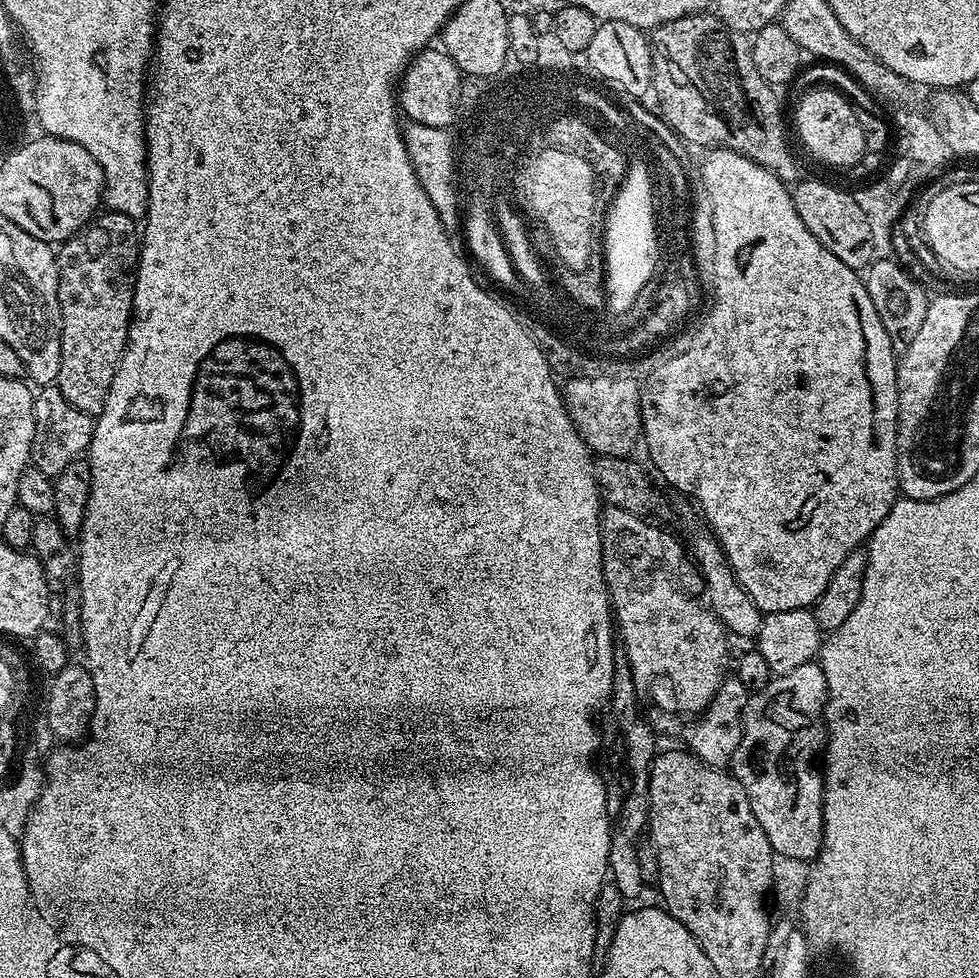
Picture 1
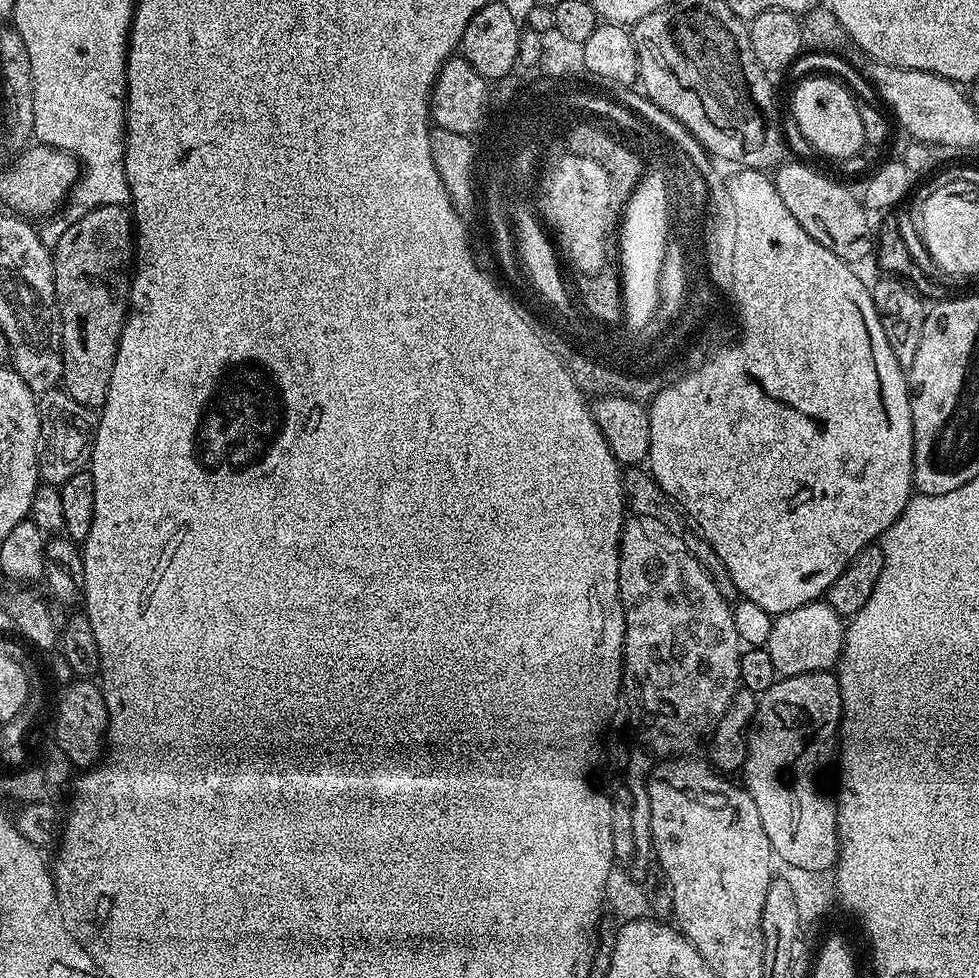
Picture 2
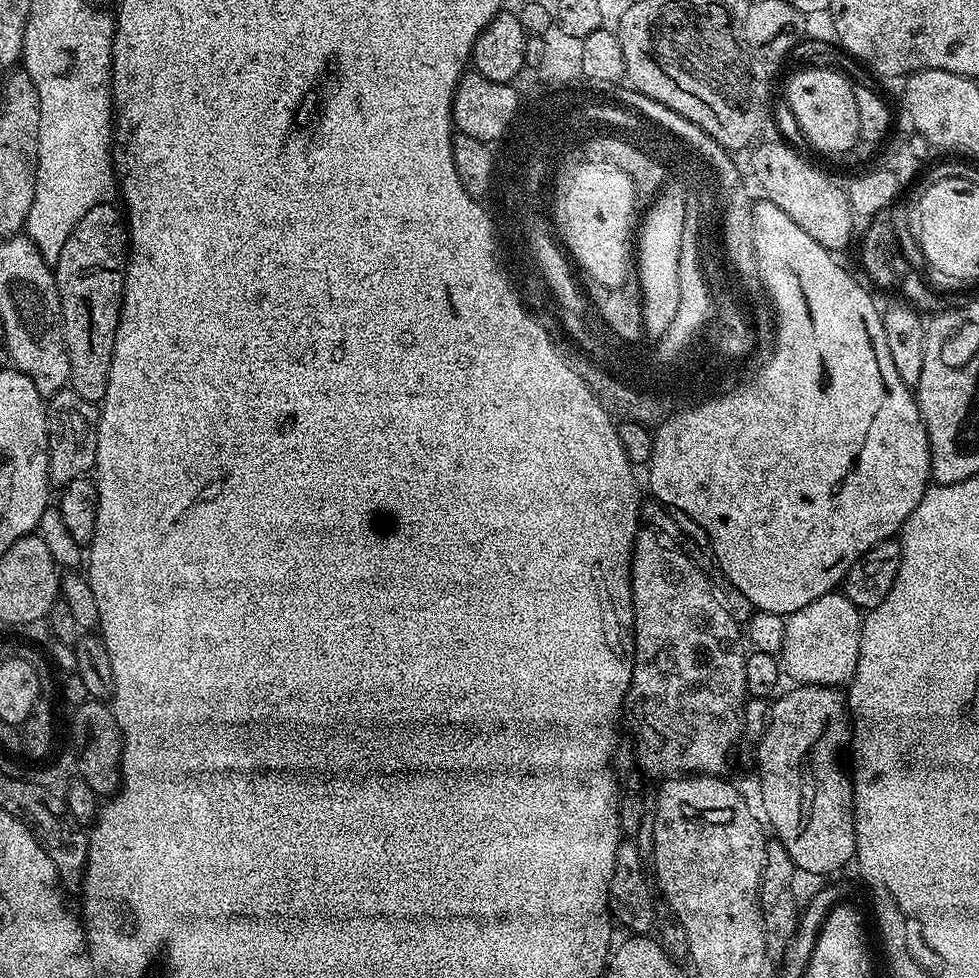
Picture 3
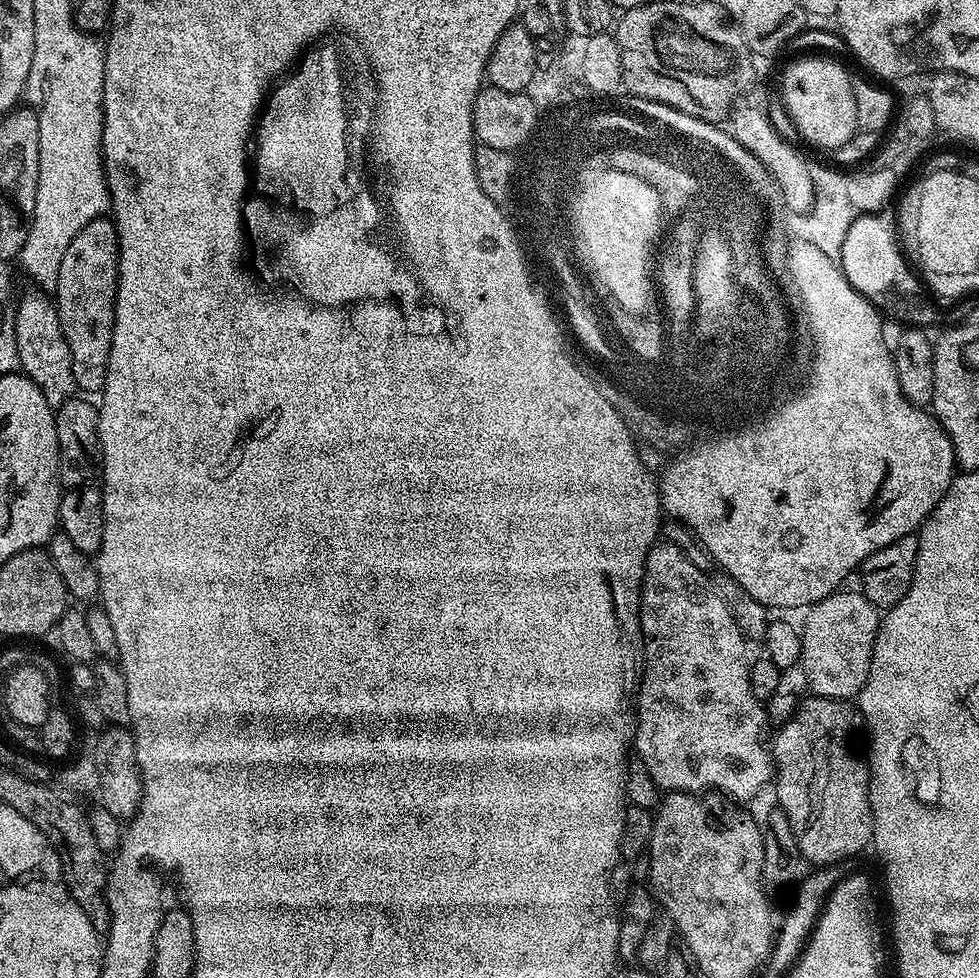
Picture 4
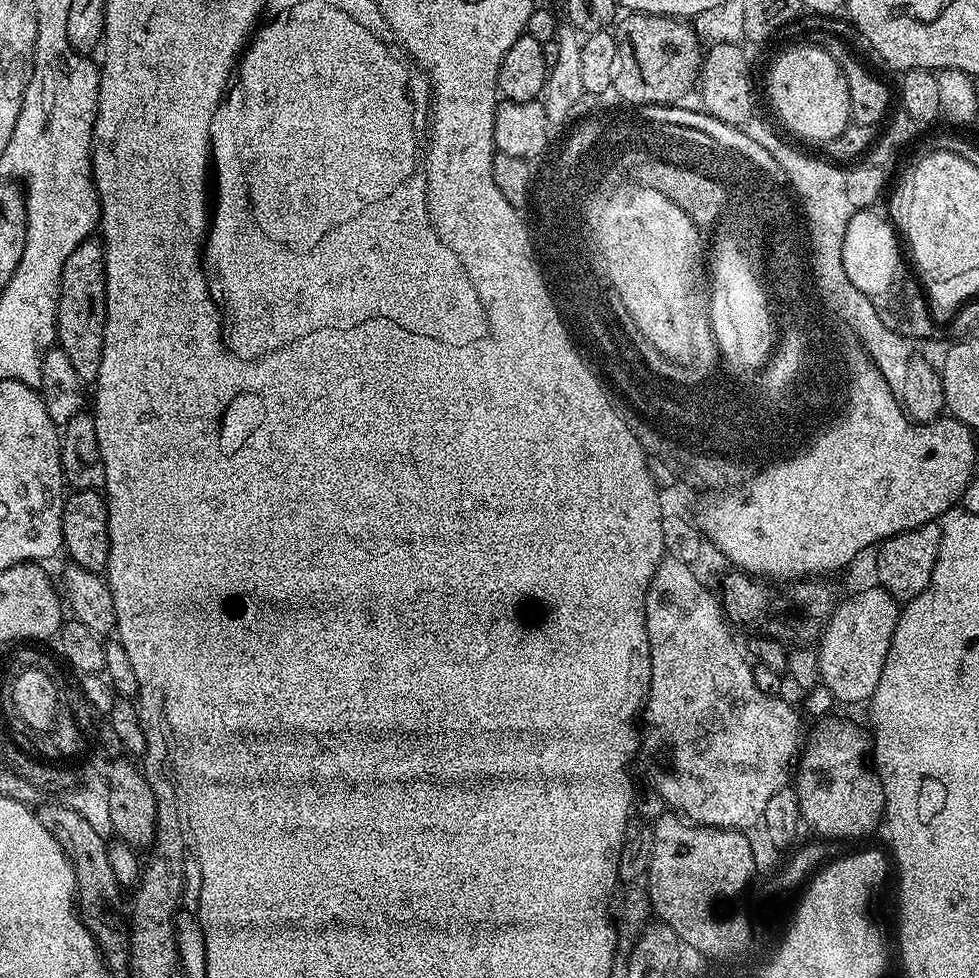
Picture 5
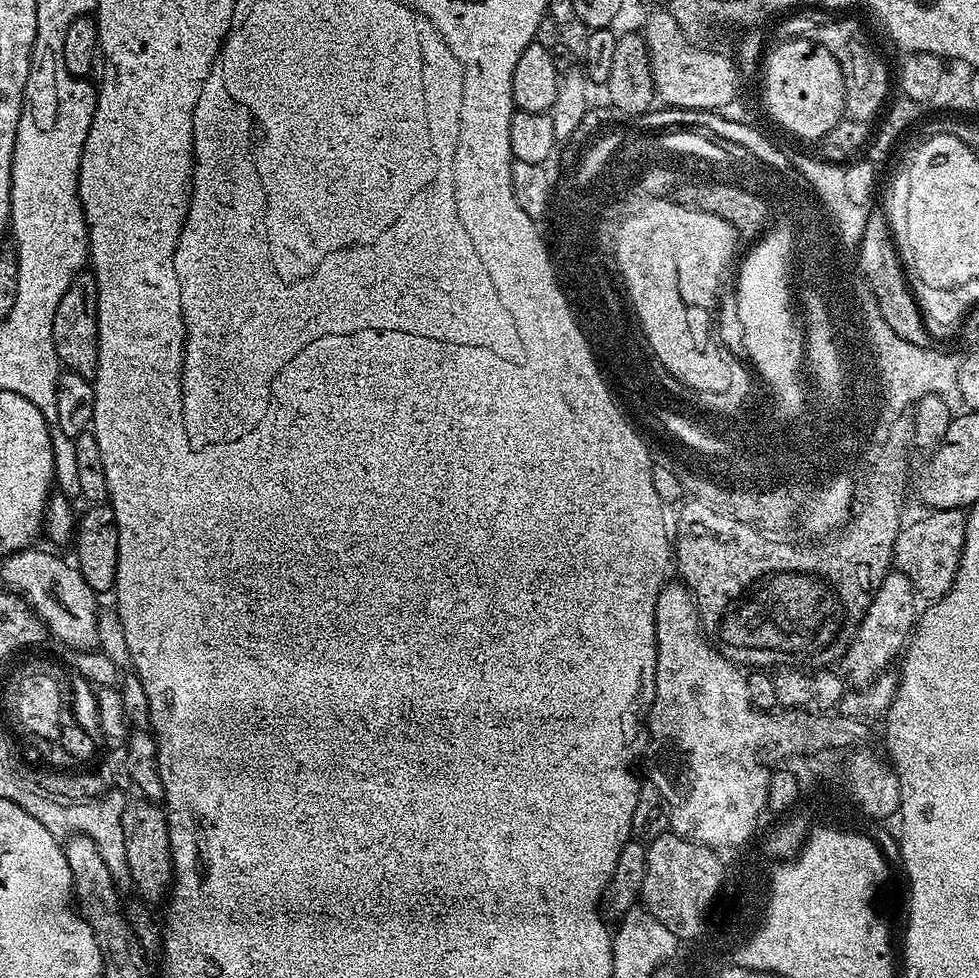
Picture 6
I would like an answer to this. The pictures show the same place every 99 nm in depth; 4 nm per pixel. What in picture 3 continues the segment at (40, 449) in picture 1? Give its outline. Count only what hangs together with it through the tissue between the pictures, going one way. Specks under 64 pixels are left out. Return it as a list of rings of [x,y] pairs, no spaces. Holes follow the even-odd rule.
[[[70,386],[47,397],[49,478],[56,486],[74,482],[80,476],[88,476],[96,466],[100,408],[82,398]]]

